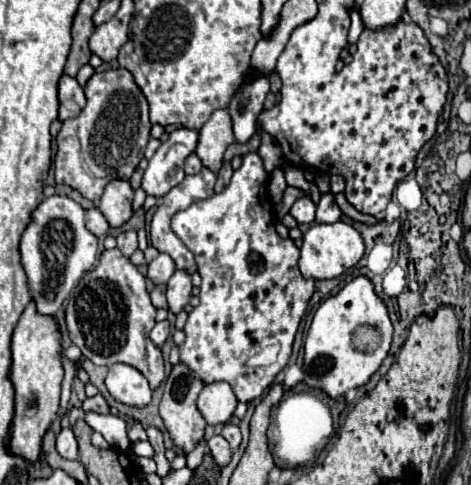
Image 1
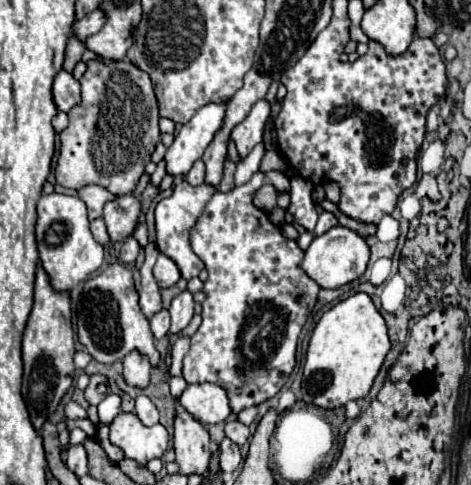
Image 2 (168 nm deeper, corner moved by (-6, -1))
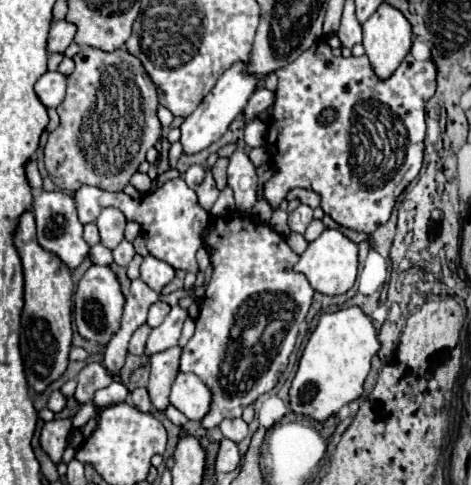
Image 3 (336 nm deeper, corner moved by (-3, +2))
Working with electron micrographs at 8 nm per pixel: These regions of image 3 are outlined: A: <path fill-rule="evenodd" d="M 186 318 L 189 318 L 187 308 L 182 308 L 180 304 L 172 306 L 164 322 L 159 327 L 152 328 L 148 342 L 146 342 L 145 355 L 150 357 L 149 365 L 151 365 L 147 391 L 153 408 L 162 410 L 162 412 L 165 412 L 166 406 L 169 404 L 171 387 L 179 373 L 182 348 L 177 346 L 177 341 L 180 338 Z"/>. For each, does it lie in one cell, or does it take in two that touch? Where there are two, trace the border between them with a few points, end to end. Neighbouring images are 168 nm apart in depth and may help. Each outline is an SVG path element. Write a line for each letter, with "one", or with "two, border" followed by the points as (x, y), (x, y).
A: two, border (176, 346), (169, 346), (163, 350), (153, 352), (149, 356)

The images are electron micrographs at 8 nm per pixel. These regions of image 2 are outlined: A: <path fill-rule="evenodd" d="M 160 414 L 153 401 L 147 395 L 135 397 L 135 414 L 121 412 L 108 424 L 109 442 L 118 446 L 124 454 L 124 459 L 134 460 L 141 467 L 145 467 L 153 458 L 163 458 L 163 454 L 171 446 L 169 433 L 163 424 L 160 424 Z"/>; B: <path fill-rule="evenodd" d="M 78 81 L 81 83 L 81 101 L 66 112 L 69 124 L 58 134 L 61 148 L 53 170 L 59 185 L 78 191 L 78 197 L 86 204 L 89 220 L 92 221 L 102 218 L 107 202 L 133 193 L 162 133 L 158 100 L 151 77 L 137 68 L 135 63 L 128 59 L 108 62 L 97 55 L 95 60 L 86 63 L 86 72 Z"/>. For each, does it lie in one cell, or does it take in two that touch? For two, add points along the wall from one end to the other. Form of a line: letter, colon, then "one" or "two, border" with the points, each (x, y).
A: two, border (135, 413), (146, 425), (158, 422)
B: two, border (77, 190), (83, 185), (97, 184), (110, 191), (115, 197)

